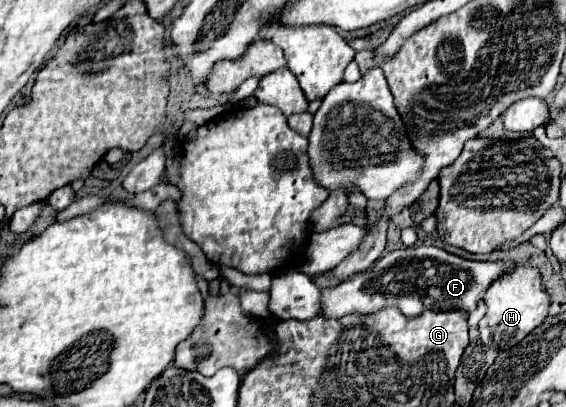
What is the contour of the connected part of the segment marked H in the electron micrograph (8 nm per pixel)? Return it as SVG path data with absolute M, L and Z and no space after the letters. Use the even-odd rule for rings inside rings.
M516 264L498 282L492 282L484 294L488 312L480 320L480 340L484 346L494 350L508 350L528 336L548 316L550 300L542 288L542 274L530 264Z

